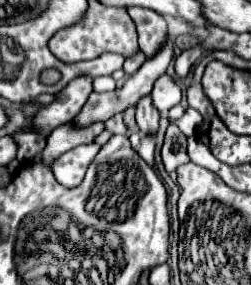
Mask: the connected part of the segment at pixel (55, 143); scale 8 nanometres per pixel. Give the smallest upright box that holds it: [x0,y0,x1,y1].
[31,123,105,167]

